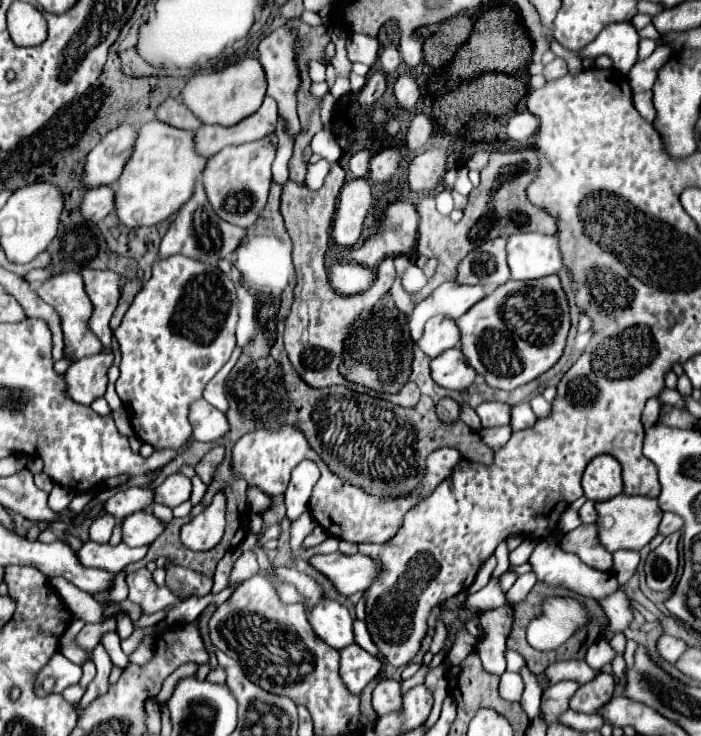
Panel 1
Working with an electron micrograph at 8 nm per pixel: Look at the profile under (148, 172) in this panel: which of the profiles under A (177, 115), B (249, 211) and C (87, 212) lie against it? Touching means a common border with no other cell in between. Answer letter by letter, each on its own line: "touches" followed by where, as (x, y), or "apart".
A: touches (173, 125)
B: touches (203, 167)
C: touches (113, 198)

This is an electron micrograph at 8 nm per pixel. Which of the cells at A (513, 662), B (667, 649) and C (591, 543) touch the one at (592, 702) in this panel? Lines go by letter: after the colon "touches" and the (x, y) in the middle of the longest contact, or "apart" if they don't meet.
A: apart
B: apart
C: apart

